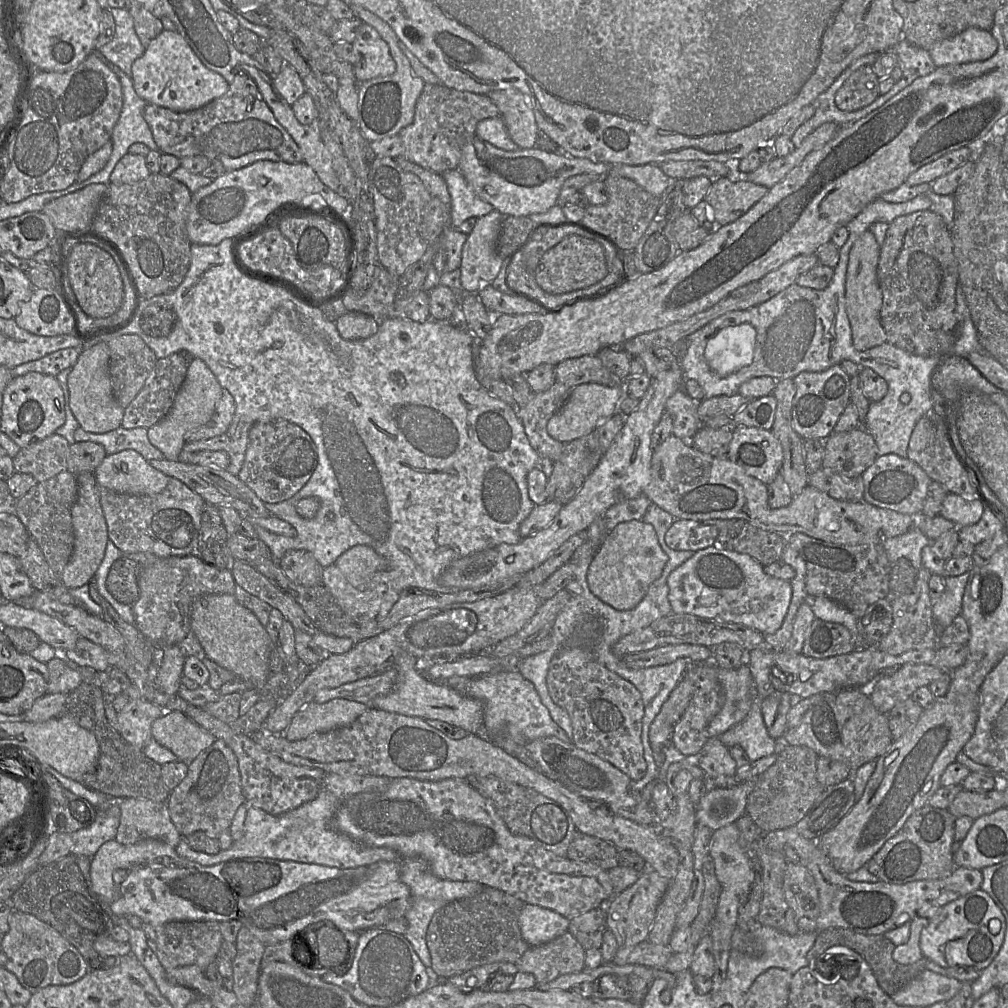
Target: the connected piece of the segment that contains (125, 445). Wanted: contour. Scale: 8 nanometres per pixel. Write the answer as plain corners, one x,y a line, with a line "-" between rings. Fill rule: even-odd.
120,426
106,433
90,433
78,427
74,432
74,441
99,443
104,447
107,455
132,449
140,453
147,461
164,459
163,453
150,443
147,429
125,429

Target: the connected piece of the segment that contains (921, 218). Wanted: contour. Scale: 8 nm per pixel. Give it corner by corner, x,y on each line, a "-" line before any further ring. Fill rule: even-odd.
932,209
897,217
892,221
880,249
877,268
882,292
880,322
892,345
917,356
945,356
951,354
958,337
959,313
956,307
958,265
953,252
950,229

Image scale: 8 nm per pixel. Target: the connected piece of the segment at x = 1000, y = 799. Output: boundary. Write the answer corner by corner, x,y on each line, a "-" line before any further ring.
1002,786
990,791
968,791
962,789
947,808
955,817
968,816
972,819
1005,807

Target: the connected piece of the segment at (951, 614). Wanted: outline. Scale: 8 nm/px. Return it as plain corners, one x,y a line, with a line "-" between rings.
970,572
944,577
945,590
933,602
933,617
939,631
950,626
953,620
962,613
963,597
969,576

